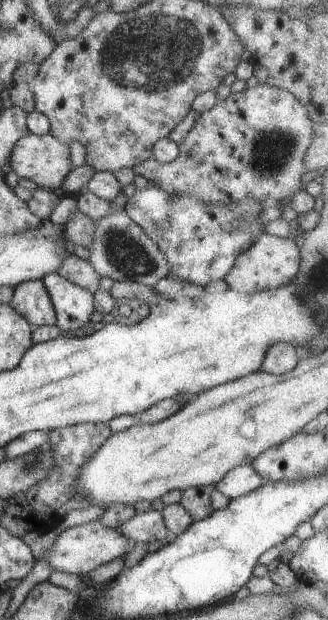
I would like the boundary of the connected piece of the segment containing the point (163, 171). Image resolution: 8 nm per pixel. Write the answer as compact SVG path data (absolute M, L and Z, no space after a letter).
M257 83L238 93L229 92L226 97L219 98L210 110L199 113L186 136L177 142L179 154L171 162L159 164L149 158L141 160L132 169L119 168L112 173L121 186L131 184L133 176L143 176L167 194L189 194L213 204L233 204L245 196L253 196L267 207L275 209L280 205L281 218L289 222L297 218L290 202L301 190L301 175L305 173L303 156L311 144L311 123L305 108L289 91Z

